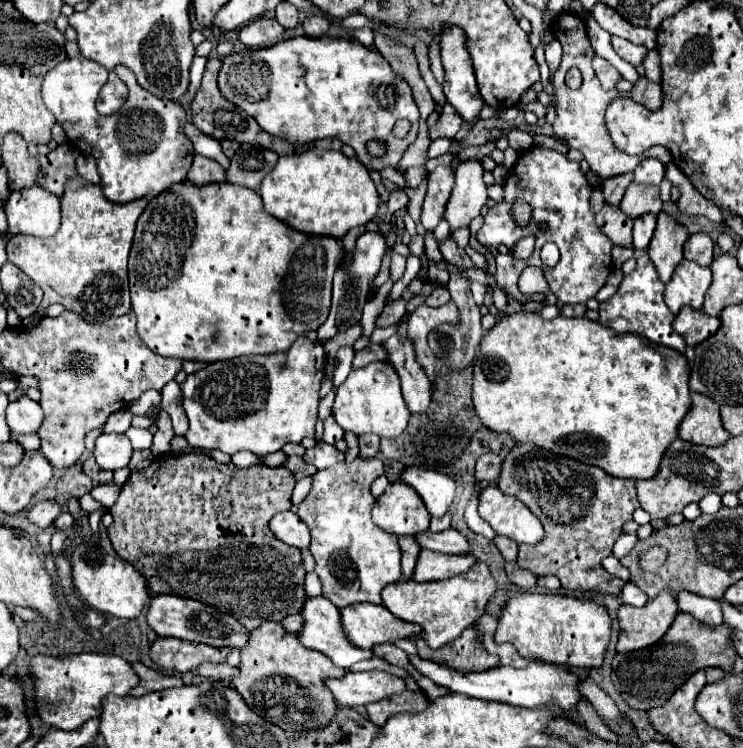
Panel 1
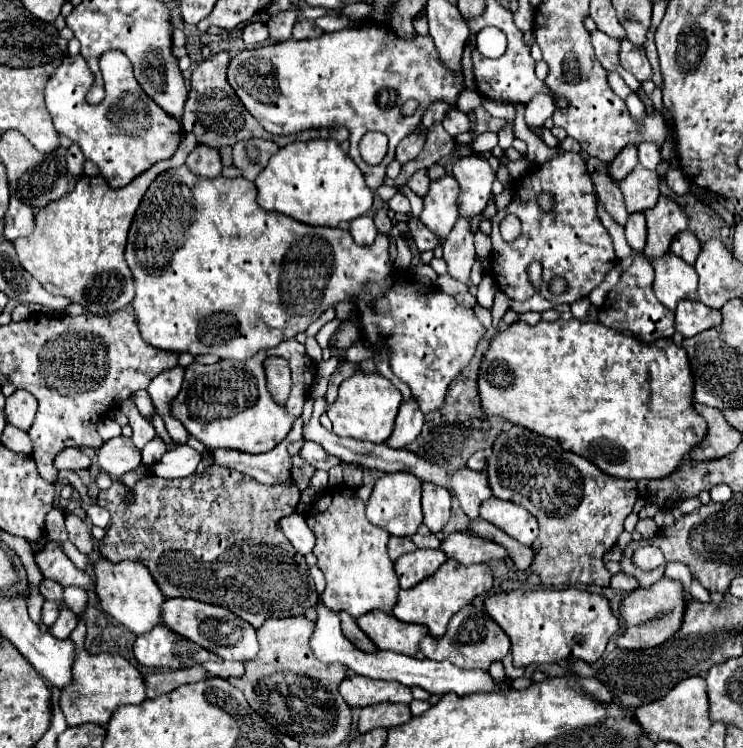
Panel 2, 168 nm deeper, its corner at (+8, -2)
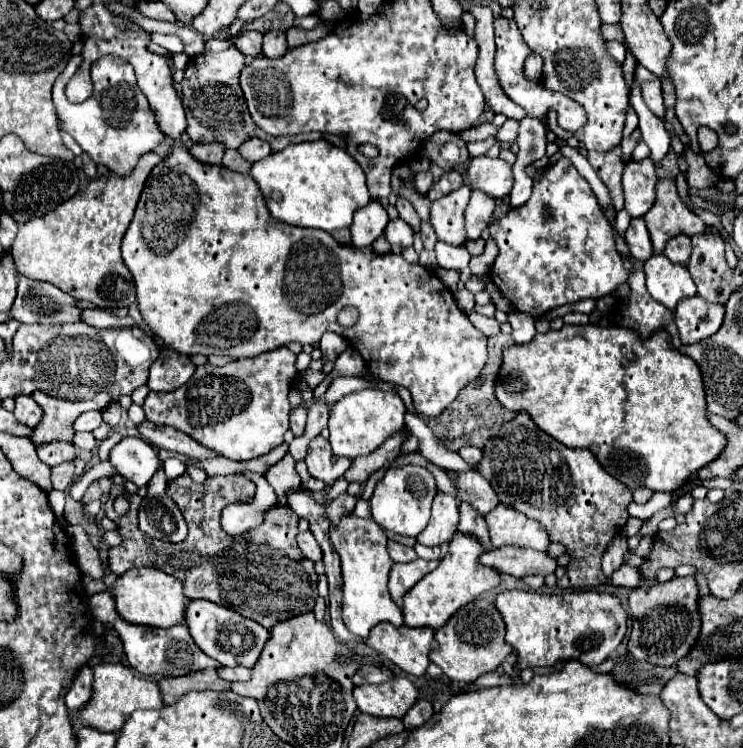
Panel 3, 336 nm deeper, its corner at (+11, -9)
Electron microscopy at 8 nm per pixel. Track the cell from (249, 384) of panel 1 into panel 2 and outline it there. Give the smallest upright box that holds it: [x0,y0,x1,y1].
[171,339,315,453]

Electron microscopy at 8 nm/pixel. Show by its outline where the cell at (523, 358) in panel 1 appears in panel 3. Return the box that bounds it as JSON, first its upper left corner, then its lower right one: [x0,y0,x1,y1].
[494,324,726,492]

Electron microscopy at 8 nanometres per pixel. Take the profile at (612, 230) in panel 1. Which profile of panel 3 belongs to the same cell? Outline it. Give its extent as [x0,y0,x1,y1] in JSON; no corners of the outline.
[588,146,624,212]

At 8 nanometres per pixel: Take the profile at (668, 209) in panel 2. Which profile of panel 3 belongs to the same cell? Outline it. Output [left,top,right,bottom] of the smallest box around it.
[644,180,706,254]

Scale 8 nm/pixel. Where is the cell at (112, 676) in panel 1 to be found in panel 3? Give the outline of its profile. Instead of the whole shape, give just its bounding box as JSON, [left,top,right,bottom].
[72,664,162,732]

